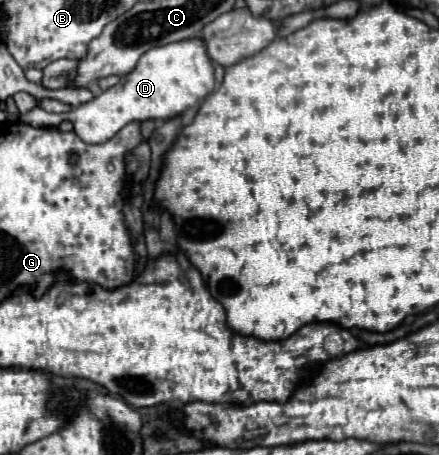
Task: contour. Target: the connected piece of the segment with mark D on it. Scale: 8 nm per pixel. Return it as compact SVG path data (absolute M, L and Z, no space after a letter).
M192 38L186 42L172 42L166 46L158 46L148 50L136 64L136 68L126 74L116 86L104 90L100 96L90 102L72 108L66 114L48 114L42 108L32 108L28 114L20 116L22 122L30 126L46 126L58 128L62 120L70 120L74 124L74 132L86 144L102 144L114 138L118 130L128 126L130 122L144 120L170 120L180 116L184 110L194 106L198 100L208 96L214 88L214 64L206 54L206 46L200 38Z

